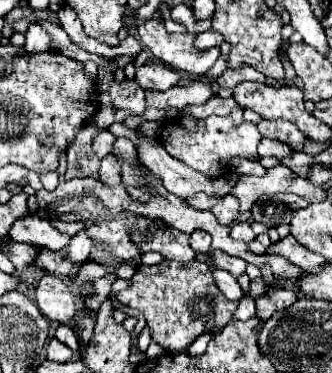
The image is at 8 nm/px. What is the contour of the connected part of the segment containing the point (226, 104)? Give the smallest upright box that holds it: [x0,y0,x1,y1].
[182,95,238,119]

